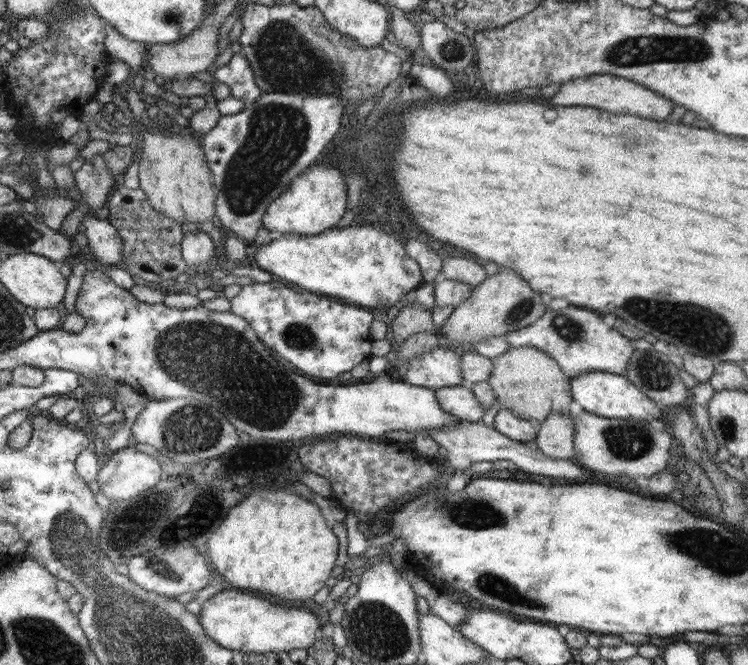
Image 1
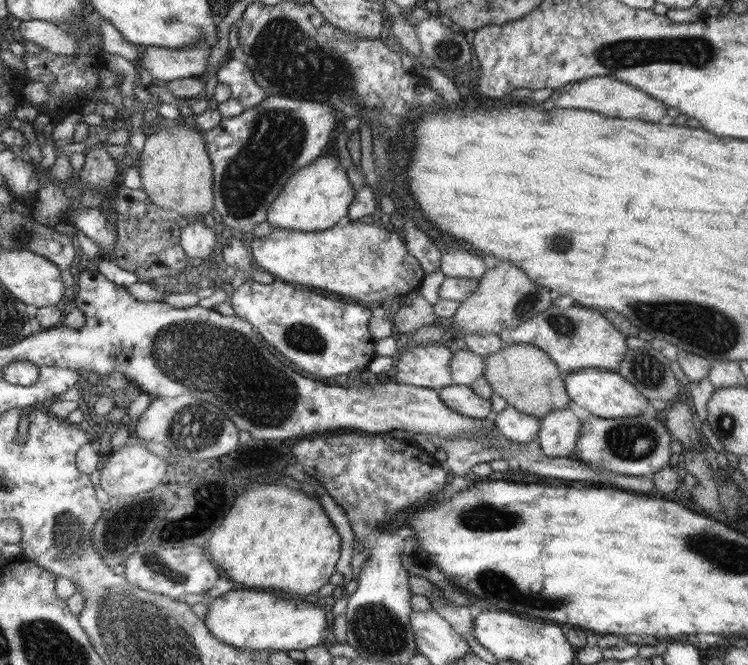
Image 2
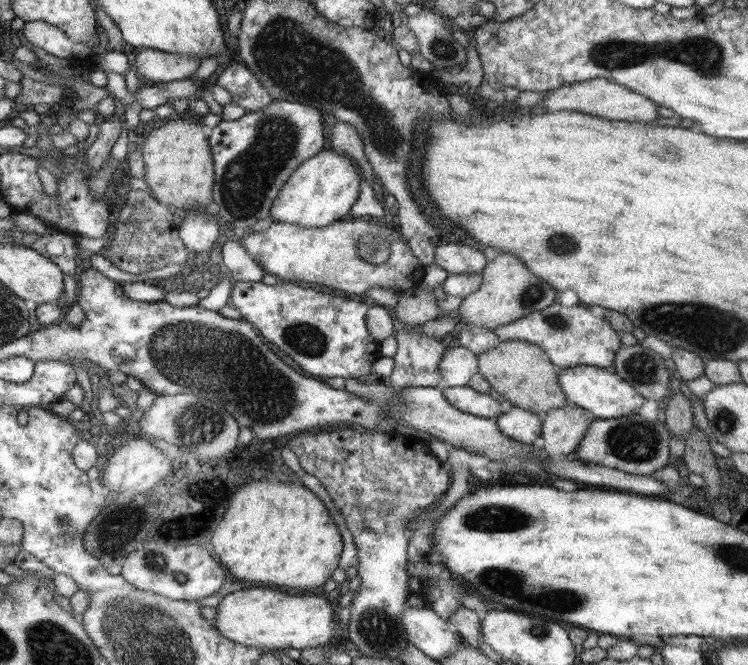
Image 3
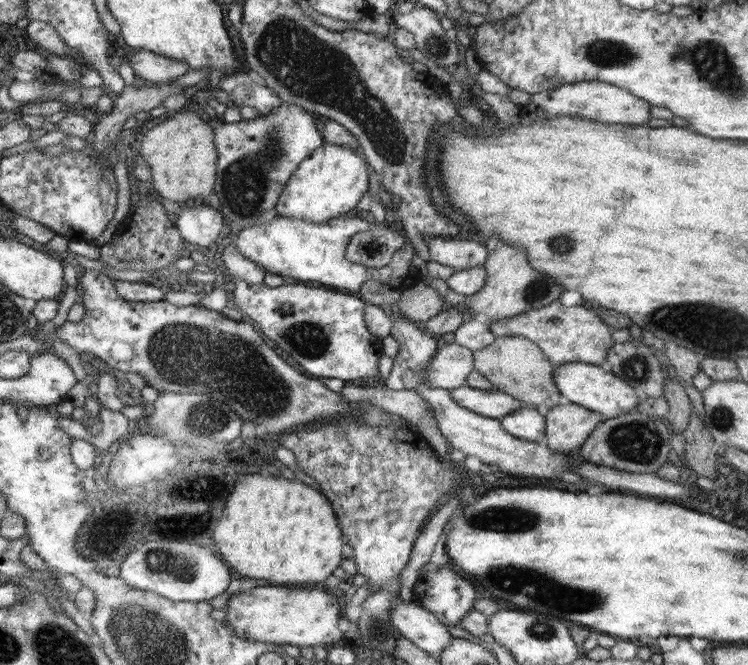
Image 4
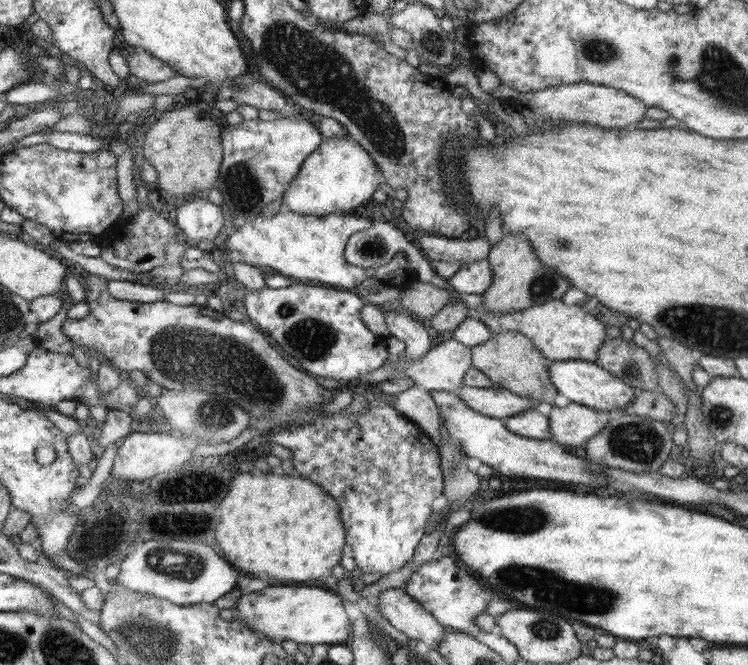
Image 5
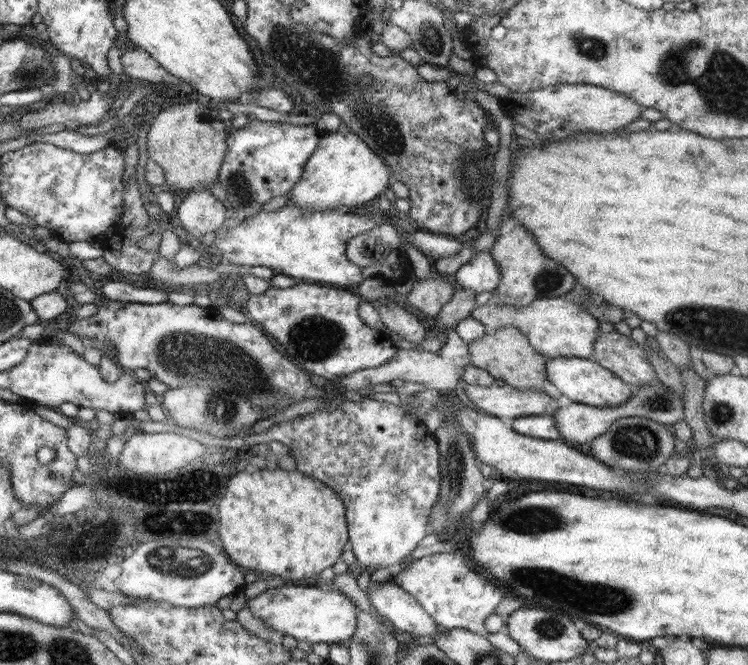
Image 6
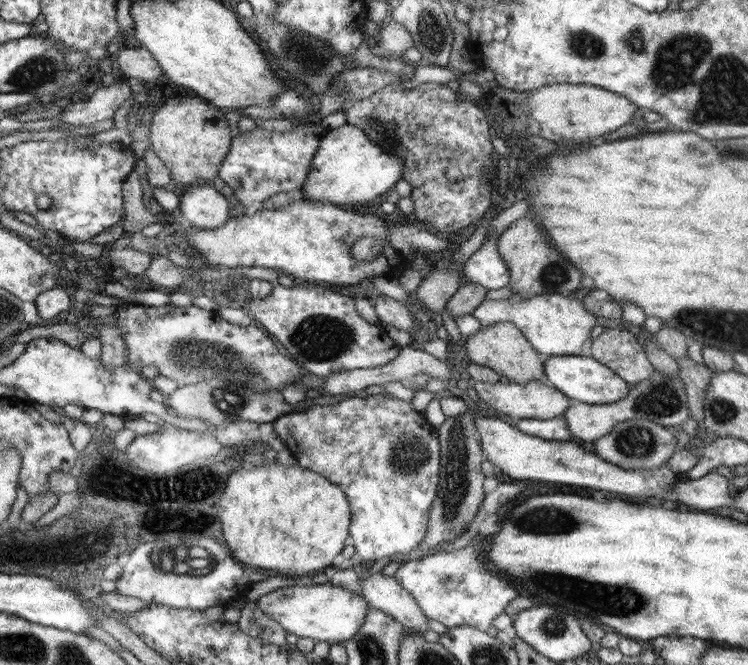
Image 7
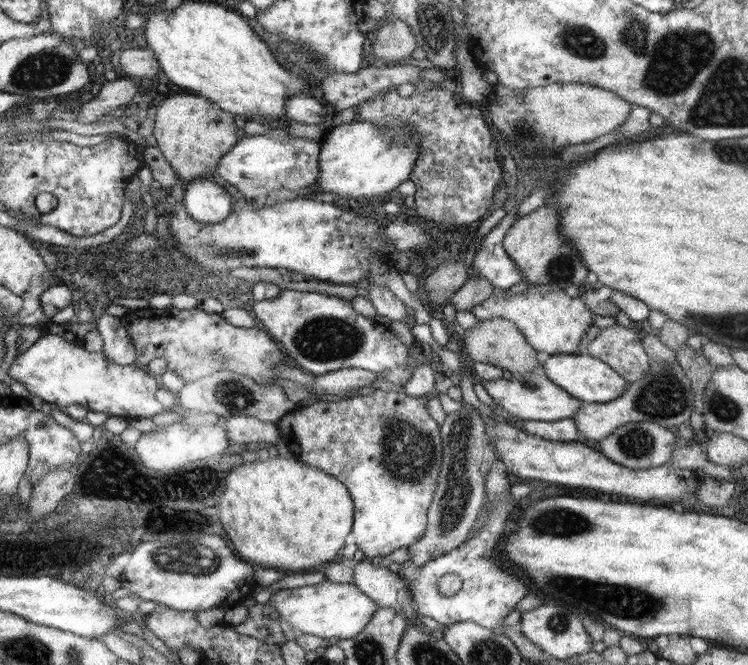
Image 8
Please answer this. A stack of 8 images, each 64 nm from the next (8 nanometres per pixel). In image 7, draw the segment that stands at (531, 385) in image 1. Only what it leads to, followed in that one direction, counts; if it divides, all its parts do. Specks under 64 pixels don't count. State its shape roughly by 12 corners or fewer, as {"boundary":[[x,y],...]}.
{"boundary":[[515,324],[469,336],[470,363],[509,383],[540,381],[545,357]]}

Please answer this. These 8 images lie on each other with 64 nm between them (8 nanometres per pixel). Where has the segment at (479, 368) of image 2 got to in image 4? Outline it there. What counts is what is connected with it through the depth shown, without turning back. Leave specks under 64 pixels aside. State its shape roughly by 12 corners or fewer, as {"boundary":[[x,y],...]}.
{"boundary":[[441,342],[426,386],[452,390],[474,371],[473,351]]}

